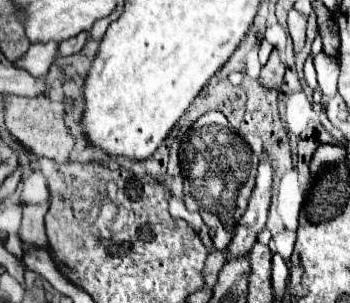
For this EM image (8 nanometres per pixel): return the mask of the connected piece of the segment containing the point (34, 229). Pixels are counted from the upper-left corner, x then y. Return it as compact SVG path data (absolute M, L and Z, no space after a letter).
M48 202L34 204L34 206L24 206L22 228L20 228L20 238L22 238L24 244L48 248L46 234L44 234L44 216L46 216L46 212L48 212Z

